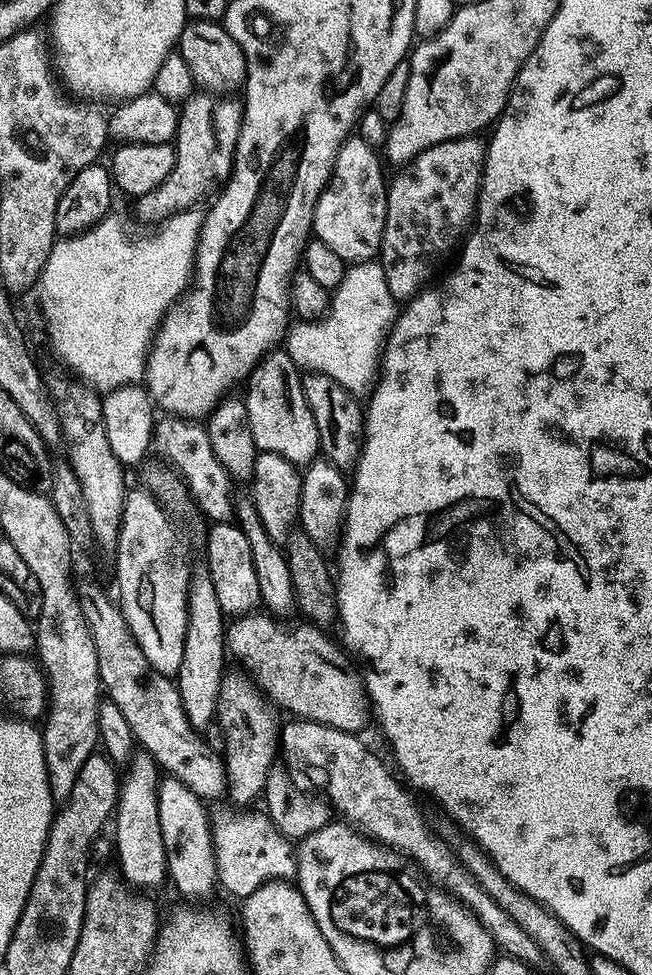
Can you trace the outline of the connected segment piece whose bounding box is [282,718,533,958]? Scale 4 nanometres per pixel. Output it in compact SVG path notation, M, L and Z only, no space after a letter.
M289 719L289 724L282 728L282 748L292 756L313 764L316 768L328 771L327 799L334 805L338 813L345 812L347 819L352 821L361 831L368 833L386 846L409 854L423 870L423 873L442 888L451 892L457 900L482 922L482 926L492 935L492 943L500 948L505 957L514 958L519 955L517 944L526 946L533 943L530 934L518 926L510 918L506 910L502 910L500 900L492 897L458 861L452 852L440 840L432 837L430 829L424 825L418 809L412 800L400 789L395 778L388 773L388 768L359 740L359 735L331 728L328 724L318 724L315 720Z

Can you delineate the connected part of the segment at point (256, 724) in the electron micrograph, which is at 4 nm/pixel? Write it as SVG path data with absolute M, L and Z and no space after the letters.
M225 675L221 679L220 697L216 702L216 720L224 731L222 752L228 770L226 796L236 804L248 804L255 796L259 797L263 793L268 772L274 767L272 759L276 756L276 748L278 752L278 724L276 728L275 722L264 716L270 704L257 681L252 680Z

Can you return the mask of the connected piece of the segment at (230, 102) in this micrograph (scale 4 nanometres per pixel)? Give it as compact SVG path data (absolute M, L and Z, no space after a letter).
M193 94L183 101L176 121L174 170L170 170L170 174L166 174L164 181L154 186L154 190L135 197L137 218L144 224L159 226L174 214L196 208L199 200L207 201L208 191L223 185L232 171L241 119L242 108L234 98Z

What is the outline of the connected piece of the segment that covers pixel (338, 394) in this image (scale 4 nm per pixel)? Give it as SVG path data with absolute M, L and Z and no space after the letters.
M308 374L303 377L304 397L311 406L316 419L316 425L320 431L320 451L323 459L328 460L348 474L355 469L360 461L360 455L364 449L366 439L366 412L359 404L357 397L350 390L346 390L334 378L329 376L317 376Z

